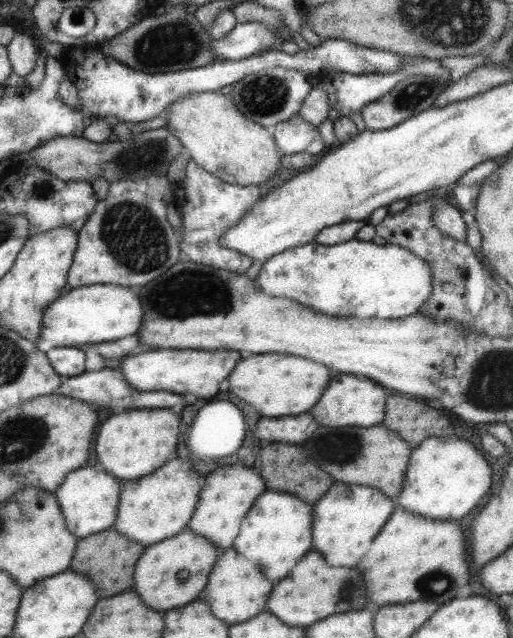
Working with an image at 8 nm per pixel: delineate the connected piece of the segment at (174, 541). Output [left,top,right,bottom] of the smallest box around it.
[132,527,221,611]

